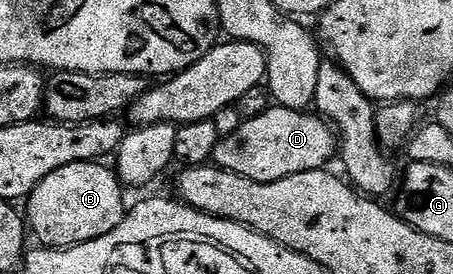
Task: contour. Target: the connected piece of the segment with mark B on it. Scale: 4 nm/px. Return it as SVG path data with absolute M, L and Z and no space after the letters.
M80 162L79 164L64 165L58 171L51 173L36 186L27 199L25 208L30 229L43 234L42 245L50 249L65 249L86 243L87 240L98 239L114 231L122 223L127 213L125 206L125 192L120 178L112 167L105 167L101 162Z

